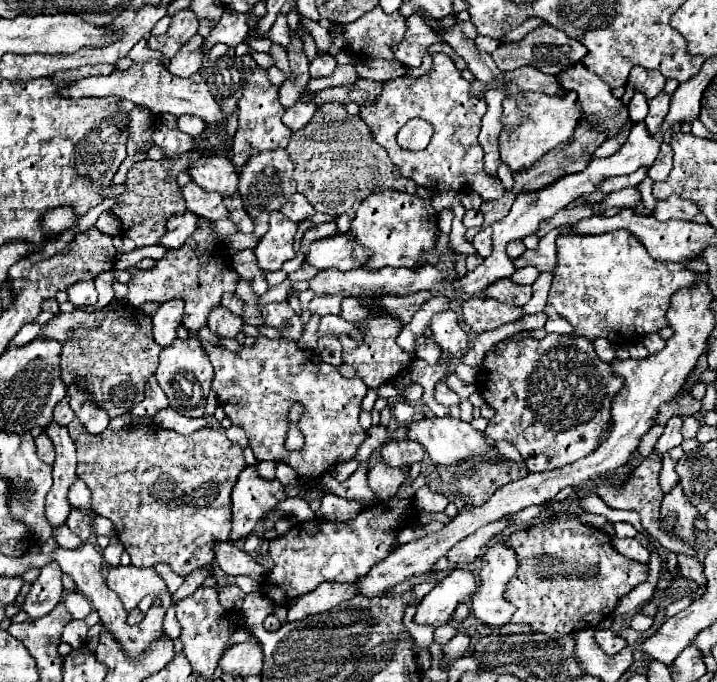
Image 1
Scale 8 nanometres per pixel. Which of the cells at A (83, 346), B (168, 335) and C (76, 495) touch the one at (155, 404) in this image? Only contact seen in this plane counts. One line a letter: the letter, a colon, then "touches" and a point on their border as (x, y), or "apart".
A: touches (144, 393)
B: apart
C: apart

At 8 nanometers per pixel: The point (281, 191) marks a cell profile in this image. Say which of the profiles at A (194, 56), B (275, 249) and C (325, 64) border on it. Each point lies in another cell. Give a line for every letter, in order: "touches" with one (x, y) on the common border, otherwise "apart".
A: apart
B: touches (268, 223)
C: apart

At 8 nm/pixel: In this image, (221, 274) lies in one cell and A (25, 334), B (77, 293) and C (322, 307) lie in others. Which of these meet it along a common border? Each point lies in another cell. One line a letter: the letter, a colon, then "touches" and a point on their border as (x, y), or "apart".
A: apart
B: apart
C: apart

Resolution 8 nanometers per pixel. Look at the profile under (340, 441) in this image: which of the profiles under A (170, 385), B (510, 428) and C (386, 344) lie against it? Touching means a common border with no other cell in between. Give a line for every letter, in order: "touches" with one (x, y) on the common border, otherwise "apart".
A: touches (210, 362)
B: apart
C: touches (363, 381)

